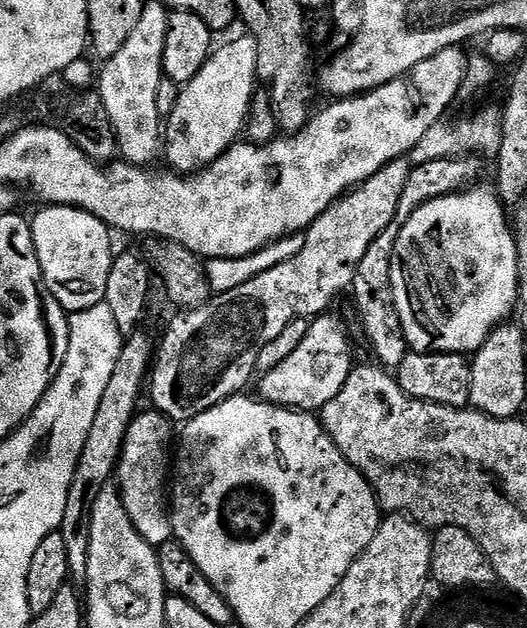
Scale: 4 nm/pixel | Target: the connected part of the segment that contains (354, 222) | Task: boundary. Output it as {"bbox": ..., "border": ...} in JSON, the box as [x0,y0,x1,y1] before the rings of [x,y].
{"bbox":[150,158,409,425],"border":[[[407,158],[388,163],[381,171],[374,173],[374,177],[331,203],[326,213],[322,213],[310,224],[306,232],[308,240],[297,255],[292,255],[289,259],[281,258],[270,269],[238,285],[238,289],[213,294],[202,306],[176,313],[164,335],[164,348],[159,348],[150,373],[151,406],[161,411],[167,419],[183,425],[231,395],[241,394],[247,388],[244,386],[251,381],[252,374],[253,379],[257,374],[258,355],[266,345],[274,341],[295,319],[311,320],[325,314],[329,310],[328,306],[344,290],[347,292],[353,286],[359,263],[366,256],[371,243],[390,225],[398,209],[398,201],[402,201],[402,189],[406,189],[409,170]]]}

